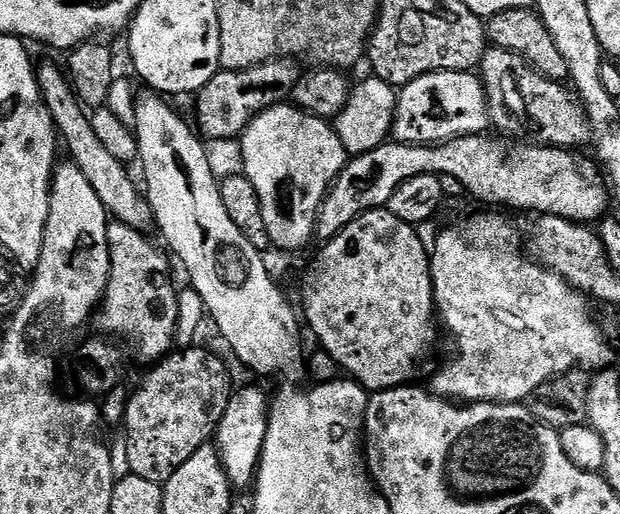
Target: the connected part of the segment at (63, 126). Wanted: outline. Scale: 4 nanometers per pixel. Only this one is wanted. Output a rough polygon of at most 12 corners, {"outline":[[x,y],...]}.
{"outline":[[61,65],[35,74],[71,163],[113,221],[151,233],[147,195],[104,145]]}

